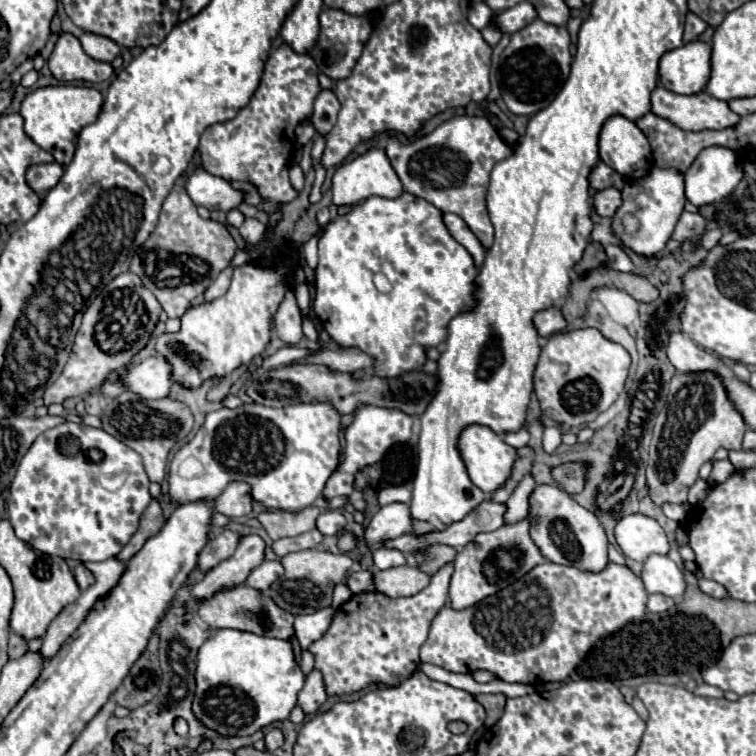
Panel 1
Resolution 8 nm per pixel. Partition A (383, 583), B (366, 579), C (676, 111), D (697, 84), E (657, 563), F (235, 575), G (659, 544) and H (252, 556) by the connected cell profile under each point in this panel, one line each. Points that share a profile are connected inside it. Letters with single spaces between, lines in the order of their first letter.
A
B
C
D
E
F H
G

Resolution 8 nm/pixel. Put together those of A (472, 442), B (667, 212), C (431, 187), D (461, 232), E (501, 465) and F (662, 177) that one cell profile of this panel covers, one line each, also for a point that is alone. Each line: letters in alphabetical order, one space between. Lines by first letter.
A E
B F
C
D

